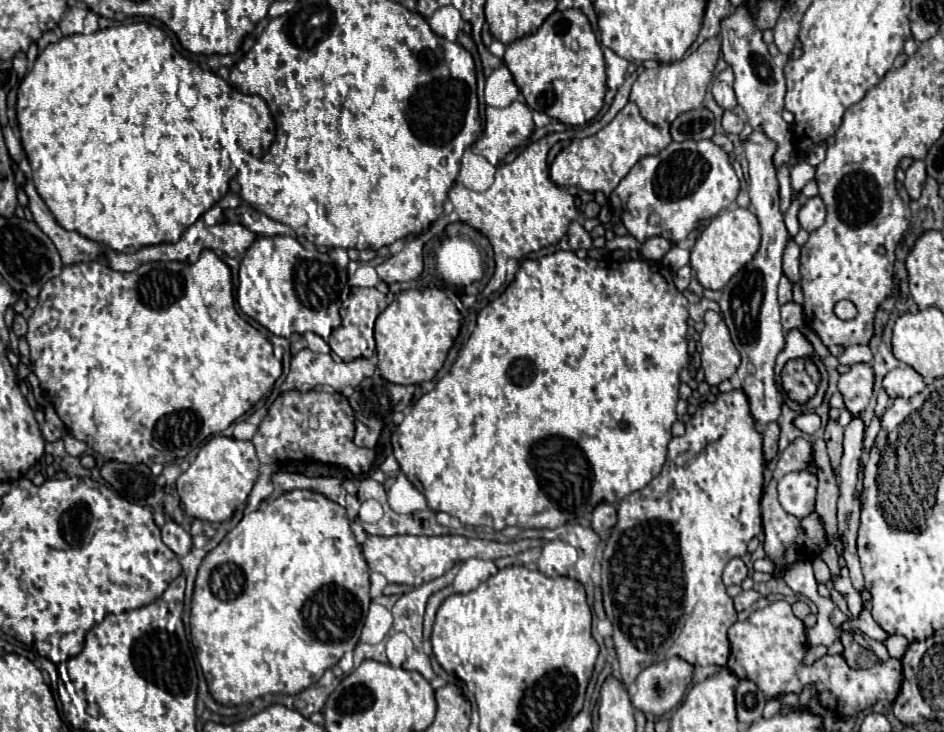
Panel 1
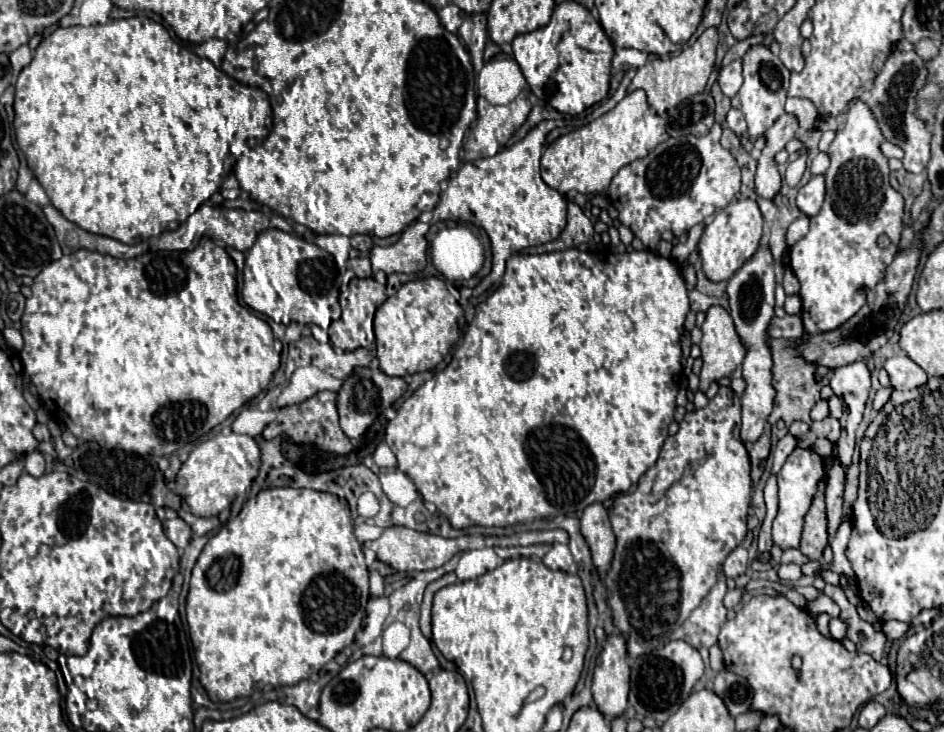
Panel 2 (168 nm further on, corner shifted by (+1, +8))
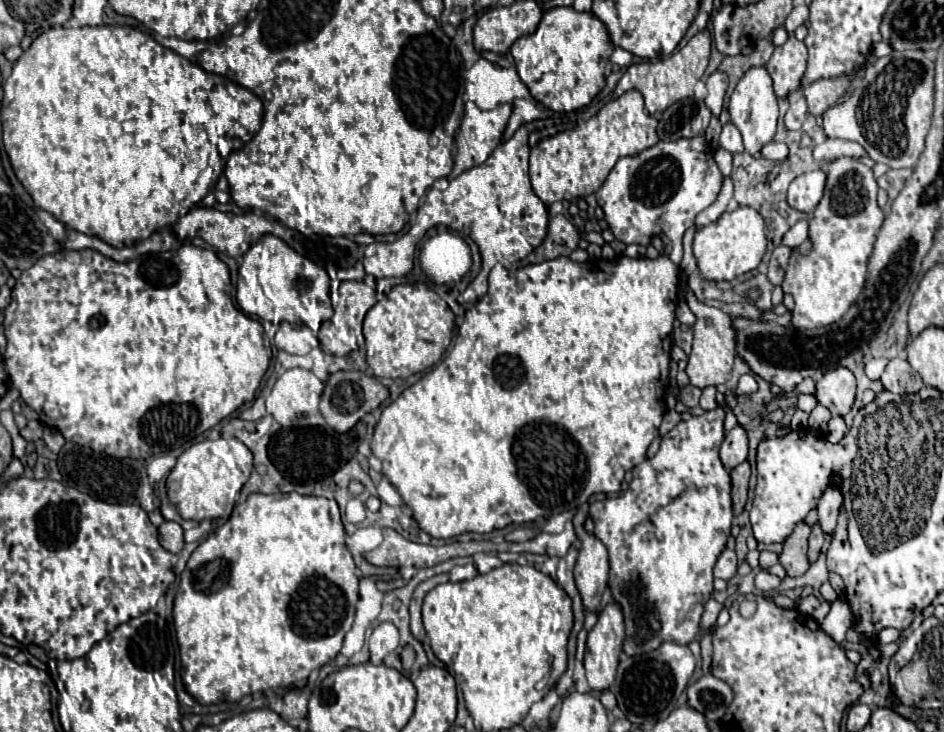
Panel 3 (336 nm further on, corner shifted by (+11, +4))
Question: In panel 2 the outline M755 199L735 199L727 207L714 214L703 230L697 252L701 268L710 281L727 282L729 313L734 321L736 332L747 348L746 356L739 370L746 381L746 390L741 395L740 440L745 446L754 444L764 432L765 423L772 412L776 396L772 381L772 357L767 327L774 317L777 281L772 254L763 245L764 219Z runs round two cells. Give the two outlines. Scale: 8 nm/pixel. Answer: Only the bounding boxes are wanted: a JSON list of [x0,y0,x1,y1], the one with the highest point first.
[[697,199,765,281],[727,245,777,446]]

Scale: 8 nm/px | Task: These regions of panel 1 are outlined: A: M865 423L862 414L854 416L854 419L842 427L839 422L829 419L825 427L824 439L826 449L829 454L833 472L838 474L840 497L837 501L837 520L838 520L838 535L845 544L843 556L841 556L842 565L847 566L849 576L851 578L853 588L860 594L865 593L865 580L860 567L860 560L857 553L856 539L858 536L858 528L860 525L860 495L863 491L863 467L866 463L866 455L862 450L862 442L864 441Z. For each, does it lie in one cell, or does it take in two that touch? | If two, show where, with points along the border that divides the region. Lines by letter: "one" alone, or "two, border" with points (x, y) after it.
A: two, border (844, 428), (841, 443), (842, 453), (837, 466), (838, 473)

